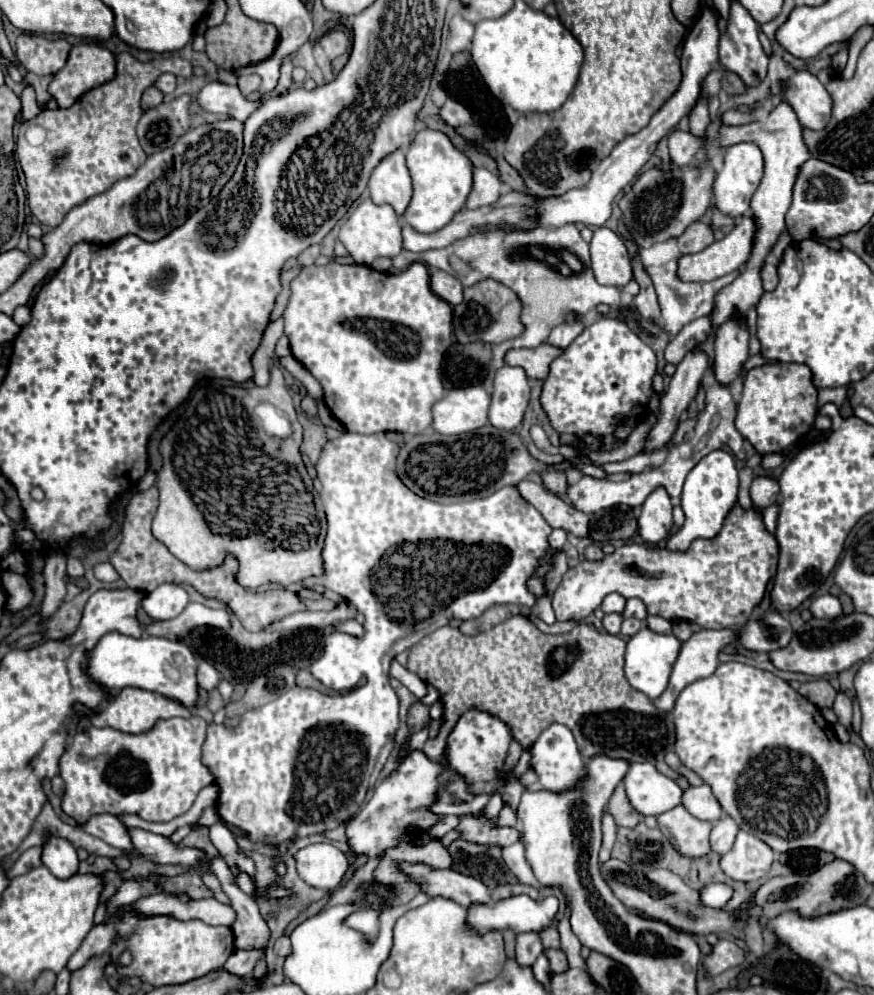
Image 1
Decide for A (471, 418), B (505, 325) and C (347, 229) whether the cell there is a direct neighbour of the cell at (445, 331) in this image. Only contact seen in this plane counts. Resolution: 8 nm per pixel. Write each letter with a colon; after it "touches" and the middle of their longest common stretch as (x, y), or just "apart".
A: touches (432, 407)
B: touches (451, 323)
C: touches (362, 264)

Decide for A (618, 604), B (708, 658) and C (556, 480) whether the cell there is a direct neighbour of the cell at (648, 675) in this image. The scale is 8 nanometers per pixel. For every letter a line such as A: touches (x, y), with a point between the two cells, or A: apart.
A: apart
B: touches (671, 672)
C: apart

